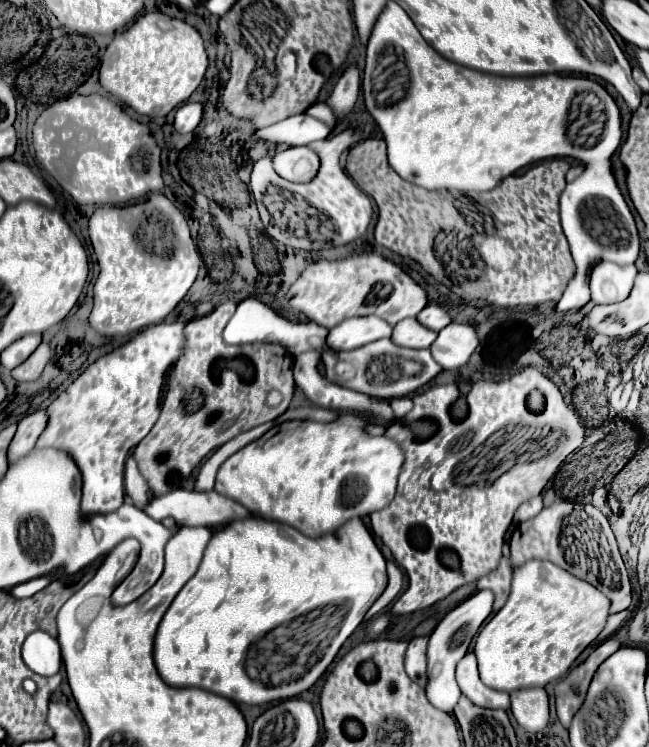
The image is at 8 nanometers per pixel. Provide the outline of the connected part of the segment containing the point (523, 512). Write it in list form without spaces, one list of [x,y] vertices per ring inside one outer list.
[[[538,496],[531,501],[522,504],[516,511],[513,522],[514,524],[520,524],[535,517],[543,509],[543,500],[541,496]]]

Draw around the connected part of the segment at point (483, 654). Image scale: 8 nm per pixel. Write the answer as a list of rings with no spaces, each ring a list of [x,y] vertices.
[[[528,561],[512,569],[512,589],[504,607],[480,629],[474,645],[480,679],[498,691],[544,687],[566,675],[576,657],[600,635],[610,601],[594,585],[550,561]]]

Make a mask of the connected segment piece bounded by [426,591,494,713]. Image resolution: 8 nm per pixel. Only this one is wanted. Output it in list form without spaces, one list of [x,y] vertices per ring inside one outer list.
[[[492,591],[474,593],[472,597],[462,601],[456,609],[452,609],[438,623],[434,633],[430,635],[430,641],[428,641],[428,685],[426,685],[426,695],[428,695],[428,701],[436,709],[440,709],[444,713],[452,713],[458,699],[460,699],[460,687],[458,687],[458,683],[454,679],[454,669],[456,669],[456,663],[466,655],[468,645],[470,645],[472,637],[478,633],[480,625],[492,613],[492,601],[494,601]]]

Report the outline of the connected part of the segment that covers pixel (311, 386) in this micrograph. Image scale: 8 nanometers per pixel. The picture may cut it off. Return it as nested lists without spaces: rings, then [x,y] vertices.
[[[306,351],[306,353],[300,353],[296,357],[296,363],[294,363],[294,379],[296,379],[296,385],[304,391],[304,395],[318,407],[326,407],[326,409],[334,409],[334,411],[356,411],[356,413],[366,413],[366,415],[372,415],[372,417],[382,417],[382,421],[392,421],[394,419],[394,413],[390,409],[388,403],[382,403],[382,401],[376,401],[368,395],[362,395],[362,393],[356,393],[352,389],[344,389],[336,383],[330,383],[326,377],[320,375],[318,371],[318,363],[320,363],[320,351]]]

